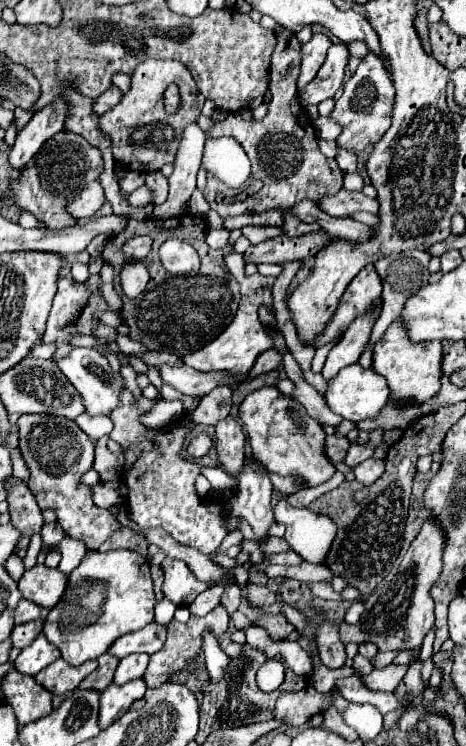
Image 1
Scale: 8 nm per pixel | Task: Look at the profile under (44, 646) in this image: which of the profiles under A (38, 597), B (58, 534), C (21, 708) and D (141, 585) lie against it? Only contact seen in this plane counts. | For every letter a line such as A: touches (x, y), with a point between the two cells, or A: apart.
A: apart
B: apart
C: touches (22, 672)
D: touches (52, 643)

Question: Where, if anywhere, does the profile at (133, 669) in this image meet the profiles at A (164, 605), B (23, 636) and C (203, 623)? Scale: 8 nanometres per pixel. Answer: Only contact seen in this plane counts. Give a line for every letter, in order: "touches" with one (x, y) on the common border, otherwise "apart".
A: apart
B: apart
C: touches (146, 666)

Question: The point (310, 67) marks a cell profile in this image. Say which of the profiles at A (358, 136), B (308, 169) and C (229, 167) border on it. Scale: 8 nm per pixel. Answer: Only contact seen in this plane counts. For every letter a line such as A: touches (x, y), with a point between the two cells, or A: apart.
A: apart
B: touches (299, 69)
C: apart

